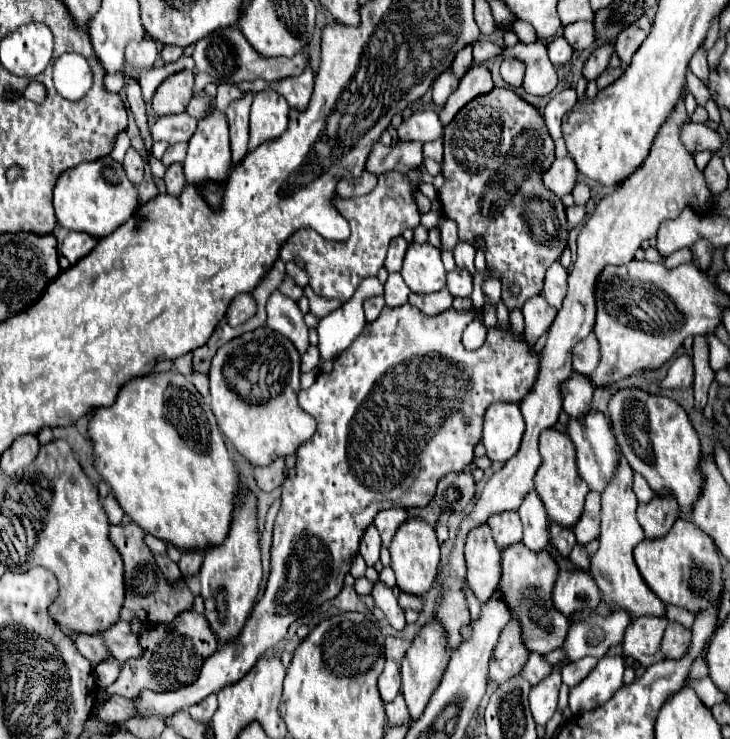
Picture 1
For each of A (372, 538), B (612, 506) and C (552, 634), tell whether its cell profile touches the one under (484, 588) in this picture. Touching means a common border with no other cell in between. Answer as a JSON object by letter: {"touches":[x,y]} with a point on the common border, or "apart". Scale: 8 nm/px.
{"A":"apart","B":"apart","C":{"touches":[500,567]}}

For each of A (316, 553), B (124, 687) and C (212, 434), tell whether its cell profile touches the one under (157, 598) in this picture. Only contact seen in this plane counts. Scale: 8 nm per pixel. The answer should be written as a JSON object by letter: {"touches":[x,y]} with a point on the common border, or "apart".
{"A":"apart","B":{"touches":[171,620]},"C":{"touches":[140,527]}}

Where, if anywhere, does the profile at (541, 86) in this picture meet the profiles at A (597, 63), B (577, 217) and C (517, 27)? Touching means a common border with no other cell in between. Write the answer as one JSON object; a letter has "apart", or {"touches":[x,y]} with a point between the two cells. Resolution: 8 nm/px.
{"A":"apart","B":"apart","C":{"touches":[529,42]}}

